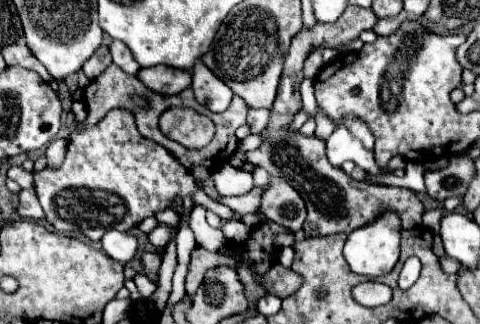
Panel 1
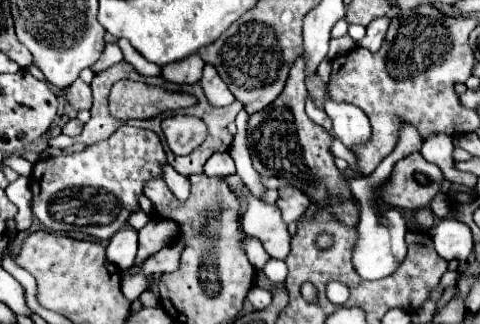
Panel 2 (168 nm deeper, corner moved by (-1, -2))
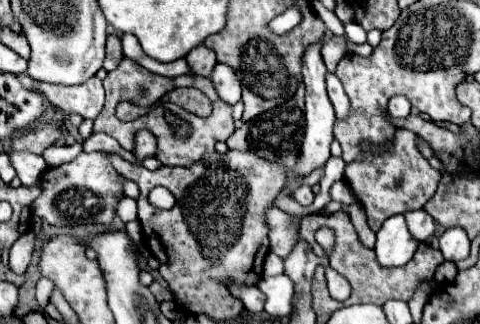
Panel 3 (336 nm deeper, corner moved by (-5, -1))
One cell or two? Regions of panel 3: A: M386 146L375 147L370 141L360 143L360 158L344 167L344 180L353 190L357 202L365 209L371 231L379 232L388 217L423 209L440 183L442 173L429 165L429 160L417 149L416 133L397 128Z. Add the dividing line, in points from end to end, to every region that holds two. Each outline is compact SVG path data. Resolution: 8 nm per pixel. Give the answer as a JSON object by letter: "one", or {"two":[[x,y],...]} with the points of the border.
{"A":"one"}

